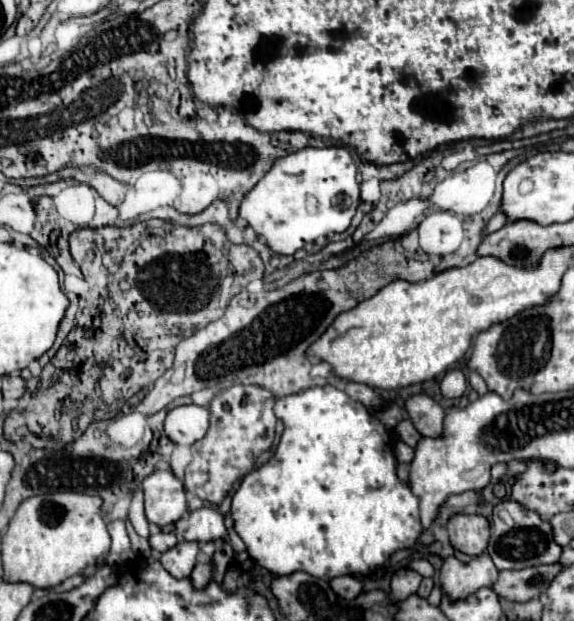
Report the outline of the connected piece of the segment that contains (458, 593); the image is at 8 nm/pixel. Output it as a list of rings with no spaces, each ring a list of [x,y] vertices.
[[[481,554],[471,558],[469,562],[461,562],[455,556],[449,556],[441,566],[441,586],[443,592],[457,600],[467,598],[473,590],[483,586],[493,586],[497,582],[499,570],[493,566],[489,554]]]

